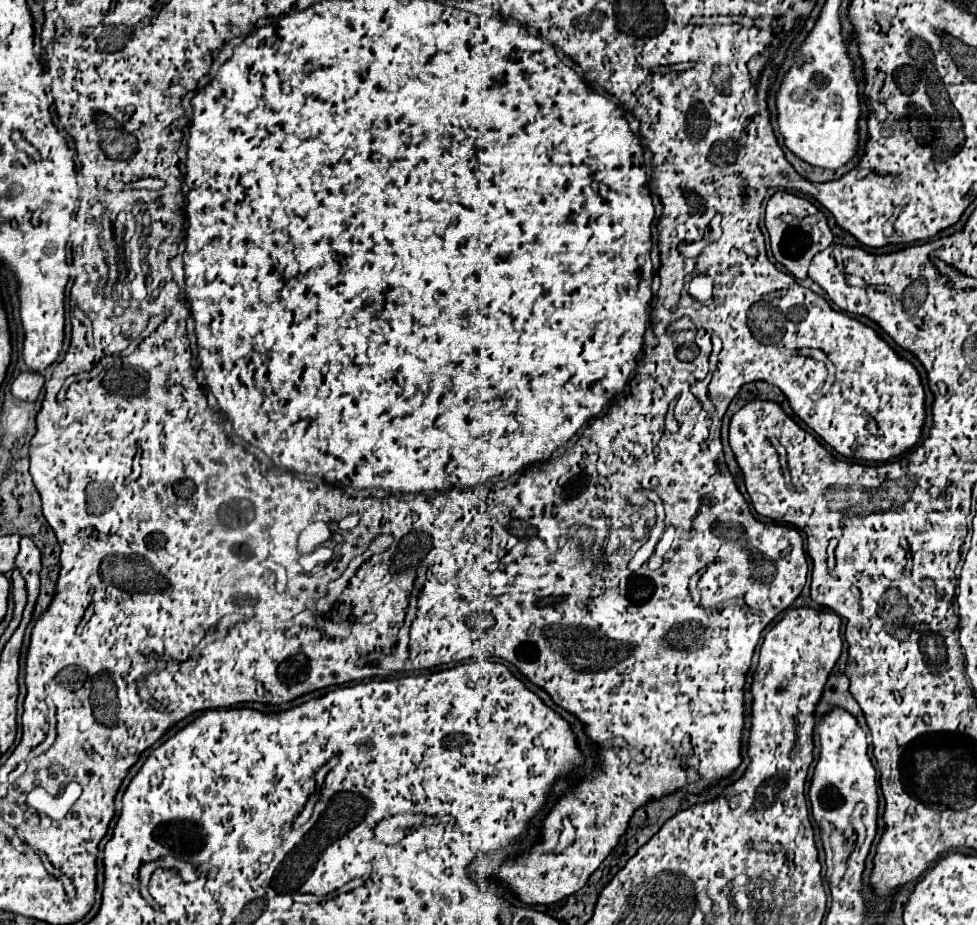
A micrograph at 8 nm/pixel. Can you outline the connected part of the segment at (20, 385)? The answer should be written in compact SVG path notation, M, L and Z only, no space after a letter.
M23 372L17 376L17 380L11 386L13 396L27 400L27 402L35 402L39 398L39 392L45 384L45 378L37 372Z

